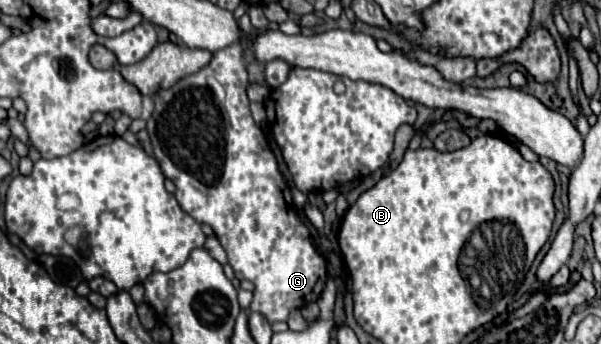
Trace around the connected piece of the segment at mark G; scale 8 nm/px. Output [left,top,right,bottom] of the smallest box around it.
[147,44,327,322]

